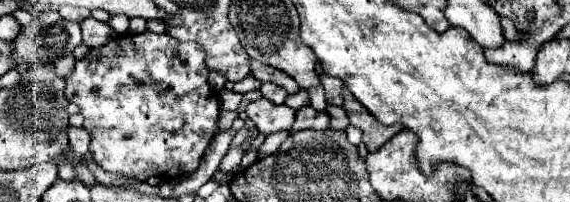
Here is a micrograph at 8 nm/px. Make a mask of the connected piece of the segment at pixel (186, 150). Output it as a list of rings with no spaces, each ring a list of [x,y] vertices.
[[[155,32],[119,34],[105,46],[89,50],[83,60],[77,60],[73,74],[65,80],[65,98],[77,104],[85,116],[83,128],[91,134],[89,150],[103,170],[141,182],[149,176],[181,180],[199,168],[209,142],[221,132],[217,128],[217,96],[207,84],[207,74],[205,52],[195,42],[179,42],[169,34]]]

